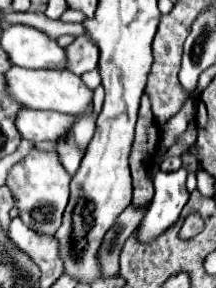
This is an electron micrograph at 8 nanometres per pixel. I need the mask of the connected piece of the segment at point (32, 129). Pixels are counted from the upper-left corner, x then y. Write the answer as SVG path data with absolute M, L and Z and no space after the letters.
M25 109L25 111L19 111L17 115L17 129L21 137L29 139L31 143L59 141L69 135L75 121L77 121L75 115Z

